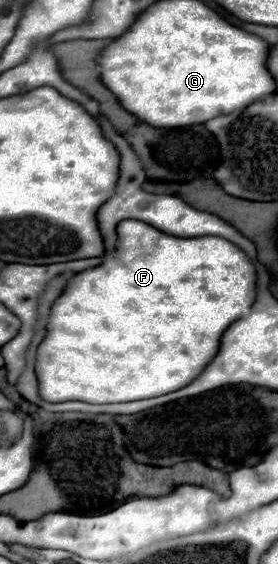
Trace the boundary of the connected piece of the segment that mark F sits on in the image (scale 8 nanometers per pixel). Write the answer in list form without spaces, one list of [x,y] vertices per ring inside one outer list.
[[[122,220],[116,228],[116,234],[118,234],[118,242],[116,242],[114,254],[108,256],[100,266],[74,274],[72,280],[68,282],[66,290],[62,292],[62,296],[56,298],[56,302],[50,308],[46,336],[44,336],[42,344],[38,346],[36,368],[34,368],[34,372],[38,376],[38,384],[40,384],[40,396],[46,402],[66,402],[66,400],[80,400],[80,402],[88,402],[88,404],[132,402],[132,400],[154,398],[154,396],[162,396],[162,394],[180,390],[186,384],[190,384],[206,368],[206,364],[218,352],[222,332],[234,320],[238,320],[252,306],[252,302],[256,298],[256,270],[254,270],[252,262],[246,258],[246,254],[238,246],[230,244],[224,238],[218,238],[218,236],[176,238],[176,236],[162,234],[160,230],[156,230],[150,224],[140,222],[140,220]]]

